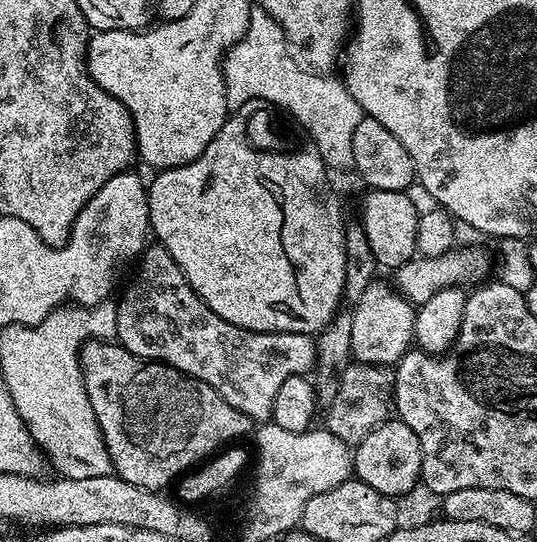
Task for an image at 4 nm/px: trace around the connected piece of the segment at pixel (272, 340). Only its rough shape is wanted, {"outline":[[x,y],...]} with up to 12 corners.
{"outline":[[161,245],[118,300],[118,342],[253,421],[316,340],[217,317]]}

